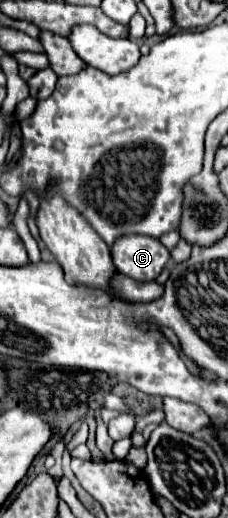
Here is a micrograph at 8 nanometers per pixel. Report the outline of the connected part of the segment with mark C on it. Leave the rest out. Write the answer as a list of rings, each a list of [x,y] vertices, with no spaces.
[[[135,233],[119,237],[111,245],[111,257],[115,269],[135,281],[153,281],[171,259],[159,239]]]

